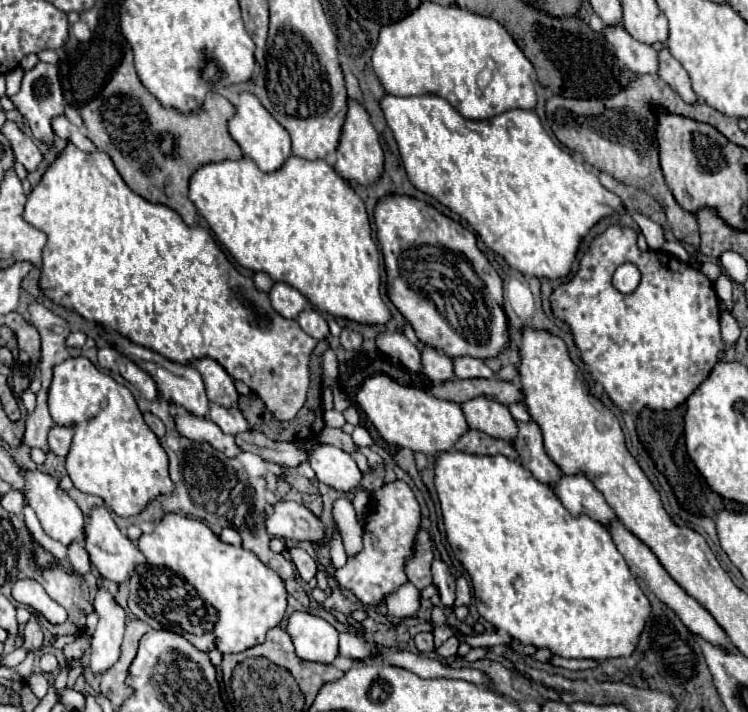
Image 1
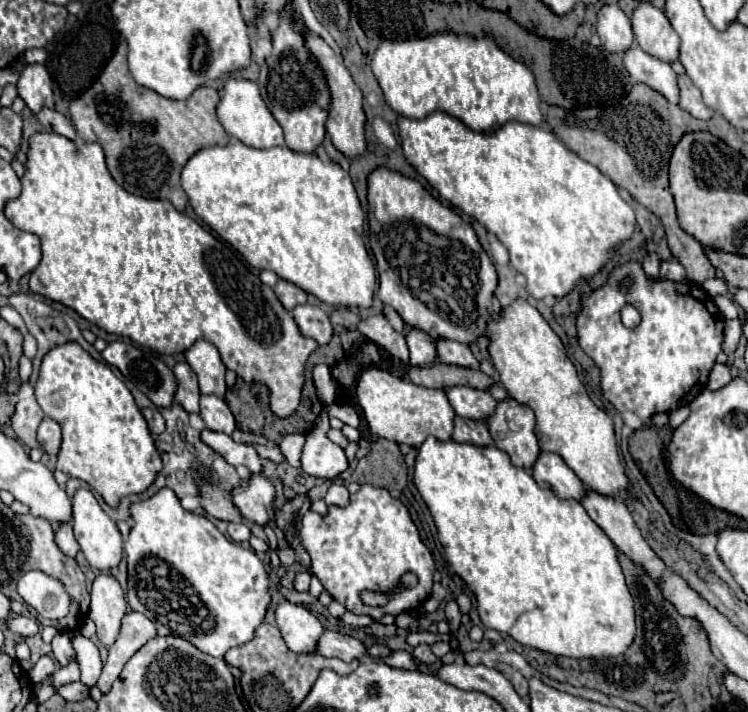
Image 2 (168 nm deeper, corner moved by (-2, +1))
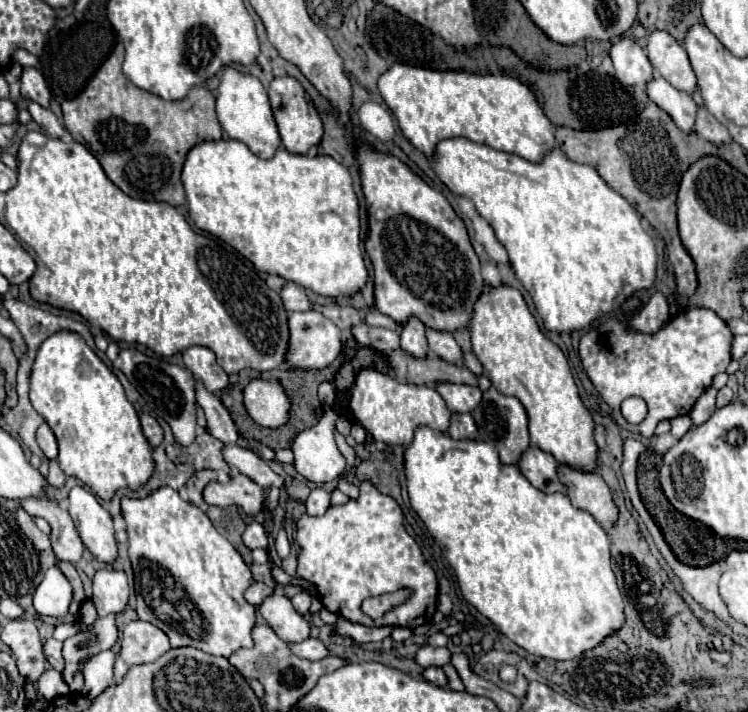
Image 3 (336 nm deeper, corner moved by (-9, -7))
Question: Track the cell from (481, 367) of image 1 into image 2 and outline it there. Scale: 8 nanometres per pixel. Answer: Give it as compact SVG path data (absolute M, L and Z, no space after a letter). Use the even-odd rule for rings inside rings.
M437 339L437 359L447 365L479 369L479 361L473 357L471 349L463 343L451 341L451 339Z

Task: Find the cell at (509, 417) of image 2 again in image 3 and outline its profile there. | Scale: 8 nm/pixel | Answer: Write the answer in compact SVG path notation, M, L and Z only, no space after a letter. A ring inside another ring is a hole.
M494 387L488 389L482 397L482 405L474 411L474 421L480 431L480 441L490 443L498 453L504 465L516 465L520 457L530 447L530 433L528 433L528 413L524 405L516 397L506 397Z

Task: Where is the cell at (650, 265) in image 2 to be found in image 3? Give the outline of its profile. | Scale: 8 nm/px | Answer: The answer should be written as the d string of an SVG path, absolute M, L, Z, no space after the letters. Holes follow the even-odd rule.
M654 291L650 301L642 307L642 311L632 317L630 325L642 333L654 333L658 331L666 321L670 319L670 307L662 291Z

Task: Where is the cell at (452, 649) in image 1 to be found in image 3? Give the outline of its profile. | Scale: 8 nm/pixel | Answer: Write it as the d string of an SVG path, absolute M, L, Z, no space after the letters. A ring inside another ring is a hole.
M424 645L418 653L416 653L416 661L422 665L422 667L442 667L446 663L450 663L450 649L448 647L430 647L430 645Z

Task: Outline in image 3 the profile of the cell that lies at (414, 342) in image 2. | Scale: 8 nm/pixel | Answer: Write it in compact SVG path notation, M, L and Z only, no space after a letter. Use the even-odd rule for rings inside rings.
M410 319L400 335L400 347L410 353L412 357L426 357L428 355L428 339L426 339L426 325L418 319Z

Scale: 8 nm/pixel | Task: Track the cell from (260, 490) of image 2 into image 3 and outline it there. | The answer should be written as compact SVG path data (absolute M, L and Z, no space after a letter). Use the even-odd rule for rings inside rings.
M232 473L232 483L208 485L204 491L204 499L208 505L216 507L228 507L228 505L242 507L242 511L248 517L256 517L264 509L266 491L250 477L242 473Z

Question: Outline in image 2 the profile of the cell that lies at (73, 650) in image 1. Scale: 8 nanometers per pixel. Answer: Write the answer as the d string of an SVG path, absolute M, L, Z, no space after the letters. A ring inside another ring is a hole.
M59 631L53 641L51 641L51 649L53 649L53 657L59 661L59 665L67 665L71 659L75 659L75 651L73 651L73 645L69 641L69 637Z

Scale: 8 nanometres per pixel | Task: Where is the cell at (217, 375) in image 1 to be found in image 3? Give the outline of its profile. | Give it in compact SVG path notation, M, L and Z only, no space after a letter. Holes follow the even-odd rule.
M190 347L184 353L184 365L192 371L196 381L202 381L202 385L210 393L220 393L228 385L228 373L218 365L216 355L208 347Z

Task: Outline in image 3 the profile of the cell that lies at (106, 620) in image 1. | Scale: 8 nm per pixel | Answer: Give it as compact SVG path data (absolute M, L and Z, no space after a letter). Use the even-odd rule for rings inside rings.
M102 569L94 575L94 595L92 603L98 617L118 615L126 609L130 597L130 587L126 583L126 573Z

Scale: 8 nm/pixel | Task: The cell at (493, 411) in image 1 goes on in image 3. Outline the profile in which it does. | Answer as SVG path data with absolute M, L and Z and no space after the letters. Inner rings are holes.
M442 383L436 387L436 391L442 395L452 413L472 413L482 401L482 391L470 385Z

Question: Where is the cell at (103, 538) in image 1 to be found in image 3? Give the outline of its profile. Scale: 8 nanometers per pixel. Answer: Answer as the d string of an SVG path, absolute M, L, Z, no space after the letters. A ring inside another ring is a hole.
M72 487L68 511L80 533L84 547L100 561L112 565L118 559L118 541L114 537L112 517L86 487Z

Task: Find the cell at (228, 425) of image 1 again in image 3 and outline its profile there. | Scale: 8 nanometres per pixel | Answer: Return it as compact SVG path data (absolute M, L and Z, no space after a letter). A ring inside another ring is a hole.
M196 383L196 399L200 403L200 407L204 409L206 413L206 429L212 437L220 439L224 445L230 445L230 443L236 443L238 439L238 429L228 413L228 409L224 407L224 403L220 401L218 395L206 391L202 387L202 383Z

